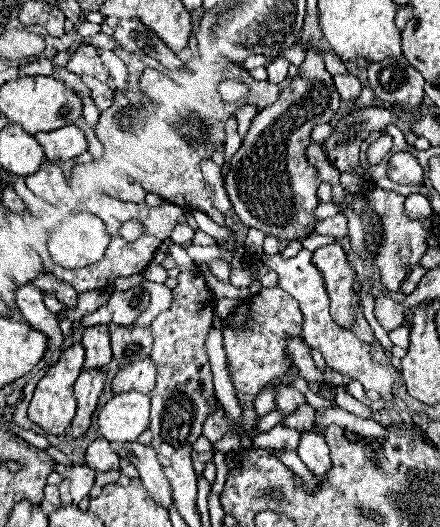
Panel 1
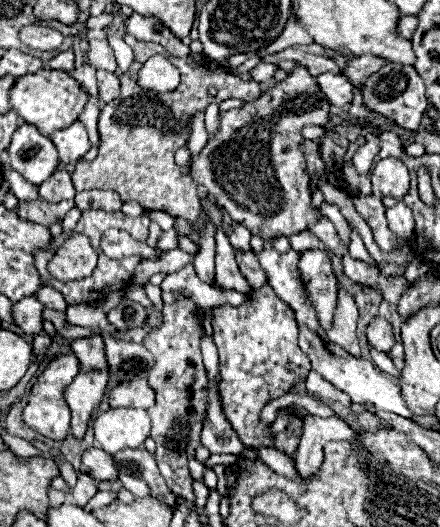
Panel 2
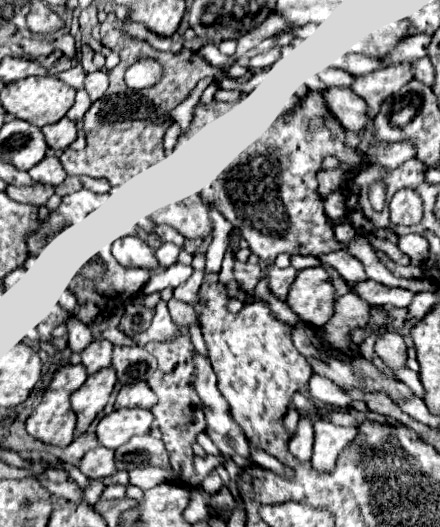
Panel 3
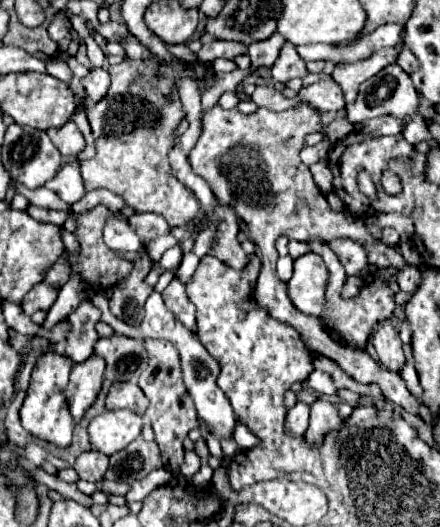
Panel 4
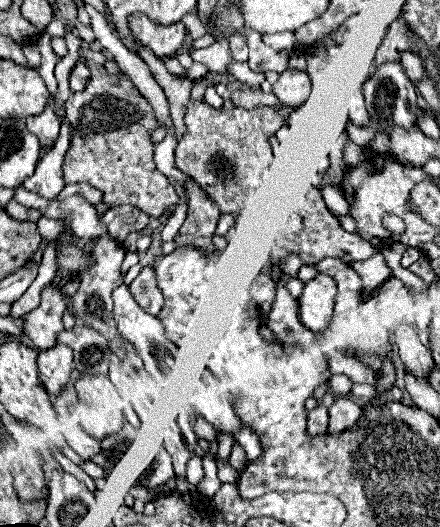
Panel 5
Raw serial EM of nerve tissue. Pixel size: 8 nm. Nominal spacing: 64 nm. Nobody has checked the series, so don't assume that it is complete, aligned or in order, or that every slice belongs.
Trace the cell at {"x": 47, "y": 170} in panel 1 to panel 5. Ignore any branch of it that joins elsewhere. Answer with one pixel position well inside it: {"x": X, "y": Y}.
{"x": 48, "y": 180}

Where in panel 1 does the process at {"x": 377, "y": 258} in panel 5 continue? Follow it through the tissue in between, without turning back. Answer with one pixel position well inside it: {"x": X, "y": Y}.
{"x": 337, "y": 225}

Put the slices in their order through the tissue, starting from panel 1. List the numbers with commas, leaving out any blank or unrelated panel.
1, 2, 3, 4, 5

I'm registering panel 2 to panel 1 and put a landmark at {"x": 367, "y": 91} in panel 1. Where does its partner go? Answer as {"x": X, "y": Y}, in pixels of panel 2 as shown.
{"x": 364, "y": 95}

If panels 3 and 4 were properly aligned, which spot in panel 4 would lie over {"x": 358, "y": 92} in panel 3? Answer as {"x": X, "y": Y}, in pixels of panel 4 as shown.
{"x": 339, "y": 79}

